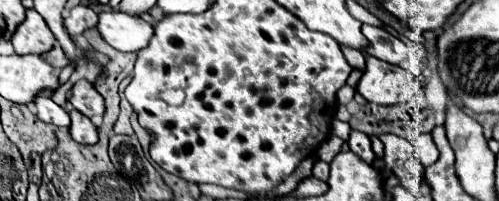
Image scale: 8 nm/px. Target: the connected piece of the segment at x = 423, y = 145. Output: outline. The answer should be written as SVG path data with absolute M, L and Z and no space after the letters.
M428 133L418 135L418 141L414 143L414 149L416 149L416 157L420 159L420 163L424 167L432 165L438 159L438 149L436 149L436 145L434 145L434 141Z

